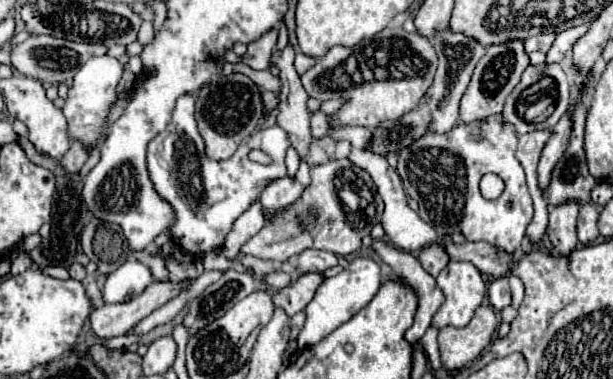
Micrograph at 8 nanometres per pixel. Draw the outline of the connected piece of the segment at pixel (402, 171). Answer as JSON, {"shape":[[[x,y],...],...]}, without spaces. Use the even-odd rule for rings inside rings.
{"shape":[[[487,117],[487,121],[473,121],[473,123],[459,123],[451,133],[425,133],[419,137],[419,141],[413,141],[407,149],[399,151],[397,159],[397,173],[403,181],[405,193],[413,197],[419,203],[419,217],[427,221],[437,235],[445,237],[451,233],[463,233],[467,241],[489,241],[495,247],[505,249],[507,253],[513,253],[527,231],[527,225],[531,223],[533,217],[533,205],[531,205],[531,195],[527,189],[525,173],[519,161],[515,159],[515,149],[517,149],[517,133],[513,125],[507,125],[503,117]],[[485,173],[497,173],[505,181],[505,191],[499,199],[487,201],[479,193],[479,179]]]}

